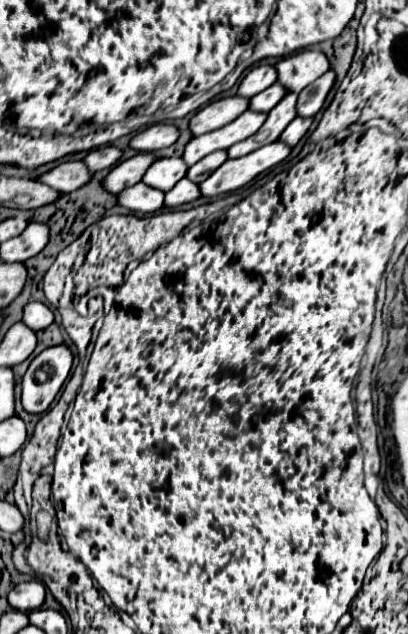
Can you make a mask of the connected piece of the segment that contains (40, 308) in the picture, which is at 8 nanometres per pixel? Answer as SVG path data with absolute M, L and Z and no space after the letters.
M29 302L23 308L23 322L31 328L31 330L43 330L53 322L53 312L47 304L43 302Z

